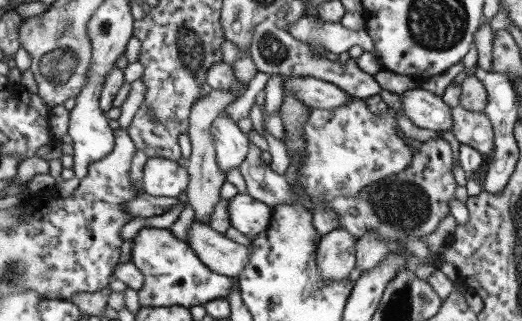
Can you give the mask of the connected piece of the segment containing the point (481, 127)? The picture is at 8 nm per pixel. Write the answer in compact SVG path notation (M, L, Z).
M459 104L450 109L449 130L459 144L470 146L476 152L486 154L493 148L493 130L488 117L464 110Z

